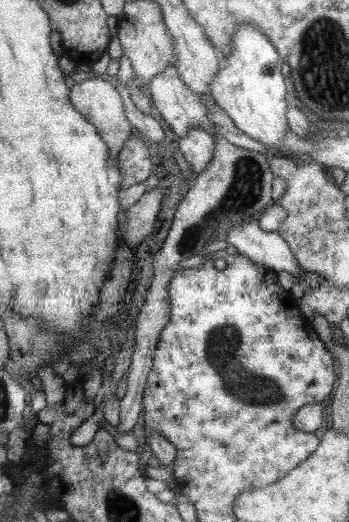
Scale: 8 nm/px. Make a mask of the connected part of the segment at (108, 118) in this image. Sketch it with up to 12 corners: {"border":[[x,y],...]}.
{"border":[[72,82],[73,102],[118,153],[135,133],[117,85]]}

